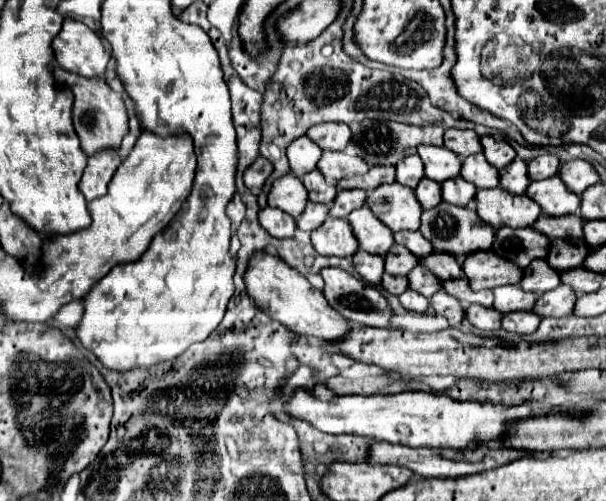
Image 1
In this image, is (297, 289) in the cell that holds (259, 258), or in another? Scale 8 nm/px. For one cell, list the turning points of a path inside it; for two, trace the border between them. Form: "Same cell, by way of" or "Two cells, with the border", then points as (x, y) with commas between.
Same cell, by way of (275, 282)

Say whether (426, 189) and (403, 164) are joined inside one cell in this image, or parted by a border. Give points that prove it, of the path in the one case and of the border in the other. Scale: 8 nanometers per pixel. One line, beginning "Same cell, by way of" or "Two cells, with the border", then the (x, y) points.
Two cells, with the border (414, 190), (418, 186), (418, 181), (425, 176)

